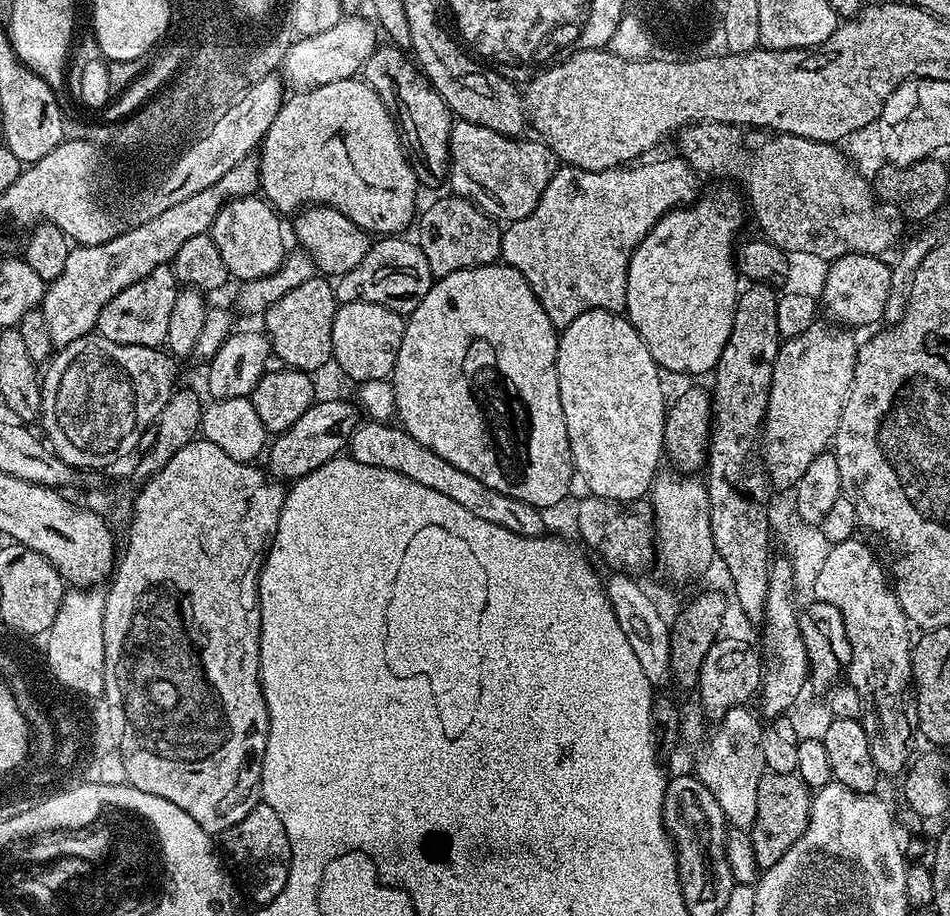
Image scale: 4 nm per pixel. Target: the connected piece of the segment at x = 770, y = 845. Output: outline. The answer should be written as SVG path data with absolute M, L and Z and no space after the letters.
M765 771L758 782L758 810L750 829L757 869L774 866L774 862L778 862L778 858L802 838L810 818L812 798L813 793L799 776L791 772Z

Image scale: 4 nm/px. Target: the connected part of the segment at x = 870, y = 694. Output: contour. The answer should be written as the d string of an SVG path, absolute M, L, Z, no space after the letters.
M853 538L832 545L813 584L812 593L822 603L839 610L842 616L844 634L850 646L846 680L858 692L858 718L866 730L875 768L885 777L901 775L912 756L912 732L914 736L910 709L912 628L875 551L859 540Z

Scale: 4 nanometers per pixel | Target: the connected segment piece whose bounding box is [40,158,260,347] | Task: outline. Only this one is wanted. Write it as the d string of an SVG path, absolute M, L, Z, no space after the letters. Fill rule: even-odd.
M249 158L234 166L230 174L218 178L214 186L194 194L194 198L186 198L186 202L178 202L178 206L170 206L170 210L162 210L162 214L152 216L135 228L129 228L127 232L110 238L110 242L102 242L98 246L81 244L69 249L62 274L45 287L40 305L53 345L64 347L89 335L96 327L98 314L102 314L102 306L106 306L110 298L122 294L126 286L134 286L134 282L146 278L154 270L171 265L172 259L188 239L205 235L211 229L222 205L235 200L237 196L253 195L259 182L257 161Z

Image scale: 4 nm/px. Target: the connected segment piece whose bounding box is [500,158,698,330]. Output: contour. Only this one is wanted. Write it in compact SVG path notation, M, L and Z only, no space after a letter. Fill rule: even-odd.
M673 158L673 160L656 160L653 164L644 163L648 162L636 162L631 167L607 168L601 172L569 168L567 166L557 167L556 173L550 178L550 186L546 186L546 190L542 190L542 198L538 198L538 206L534 206L534 210L530 210L530 214L526 214L526 218L518 218L511 221L501 231L500 260L511 266L514 270L518 270L518 274L522 274L522 278L526 278L526 282L530 282L530 290L534 290L534 298L538 298L542 310L546 310L546 318L550 318L550 322L557 330L570 326L570 322L574 322L574 318L578 318L578 314L586 314L590 310L623 313L626 309L628 267L630 266L630 258L634 254L634 250L644 241L646 234L650 234L652 227L667 212L672 211L673 208L685 207L697 199L696 180L698 180L698 173L685 160Z

